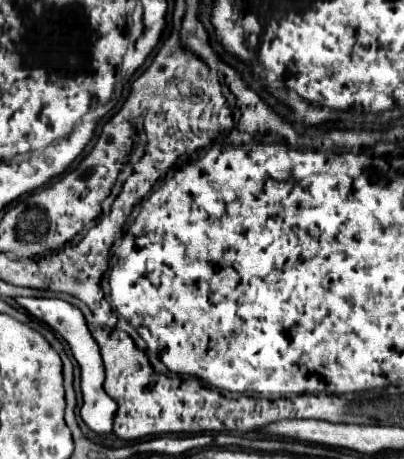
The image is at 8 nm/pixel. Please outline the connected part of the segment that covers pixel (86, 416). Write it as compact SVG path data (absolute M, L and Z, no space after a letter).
M18 297L16 299L20 307L24 307L30 315L34 315L36 319L48 323L60 337L64 337L64 341L70 345L70 351L74 355L74 359L80 365L80 389L82 389L82 409L80 409L80 417L82 421L96 433L110 433L112 431L112 417L116 413L116 401L112 401L108 397L108 393L104 391L102 383L104 383L104 363L98 351L98 343L94 341L94 337L90 335L90 329L86 325L86 319L82 315L82 311L64 301L64 299L46 299L46 297Z

